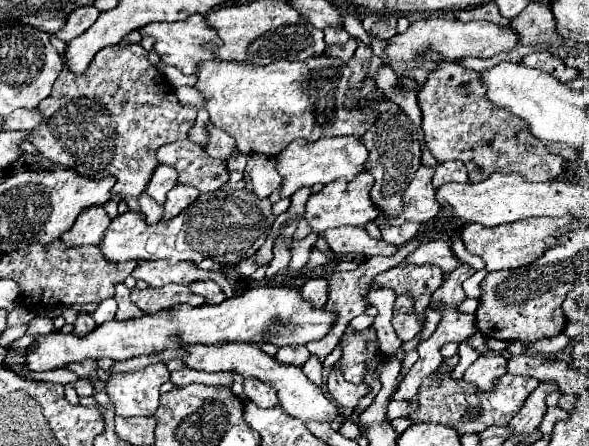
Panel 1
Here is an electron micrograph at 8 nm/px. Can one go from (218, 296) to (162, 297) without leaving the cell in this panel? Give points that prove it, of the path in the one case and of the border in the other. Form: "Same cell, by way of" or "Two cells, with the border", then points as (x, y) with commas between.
Two cells, with the border (189, 285), (191, 292), (194, 292), (196, 295), (204, 296), (209, 303)

